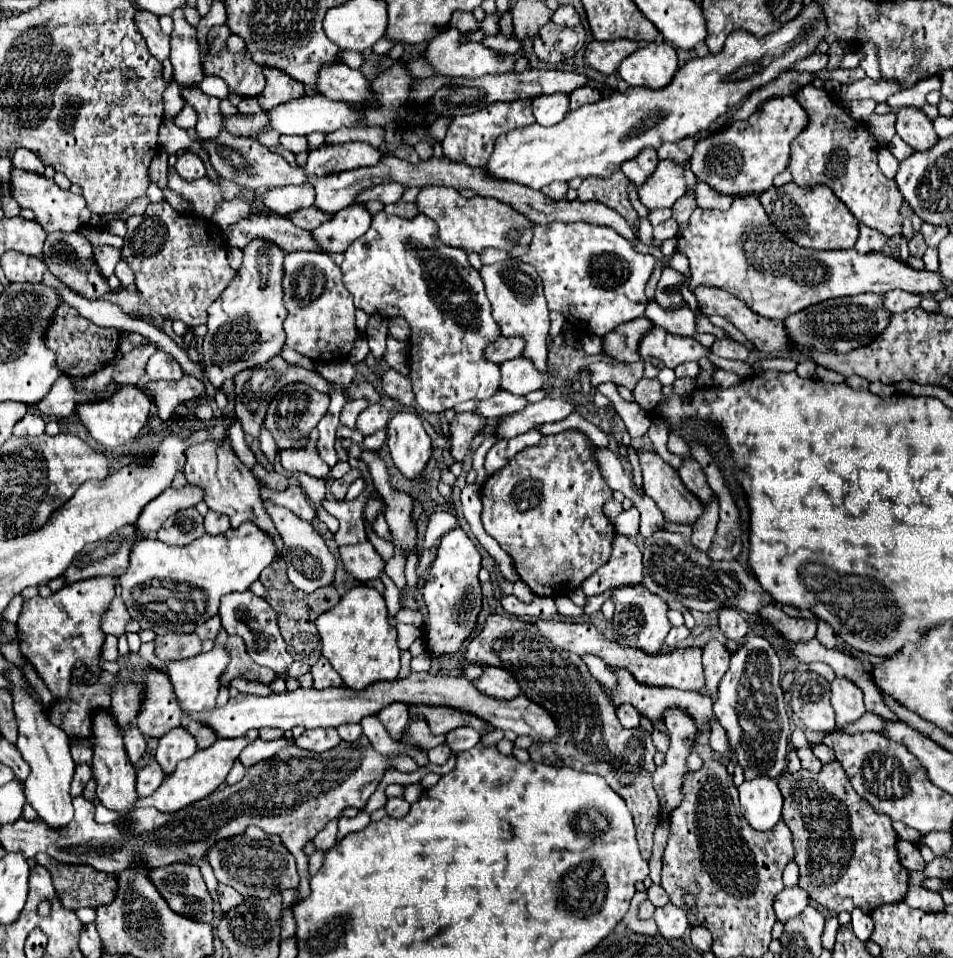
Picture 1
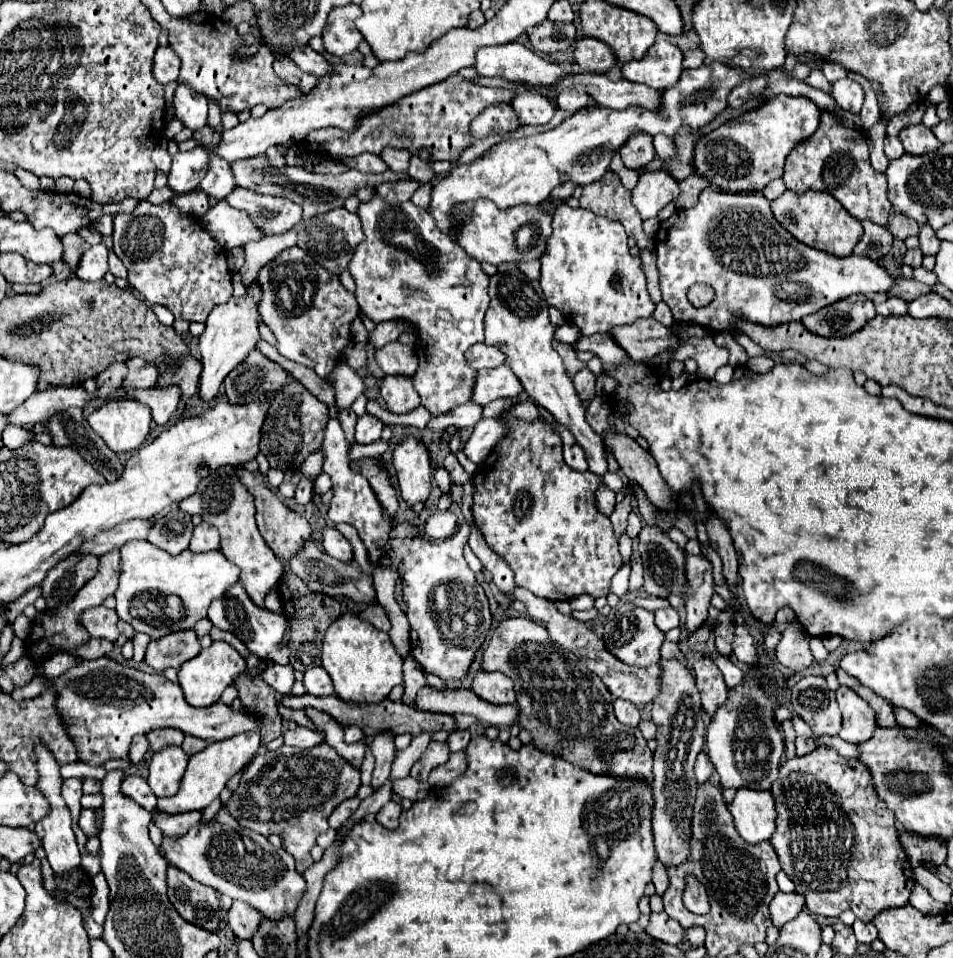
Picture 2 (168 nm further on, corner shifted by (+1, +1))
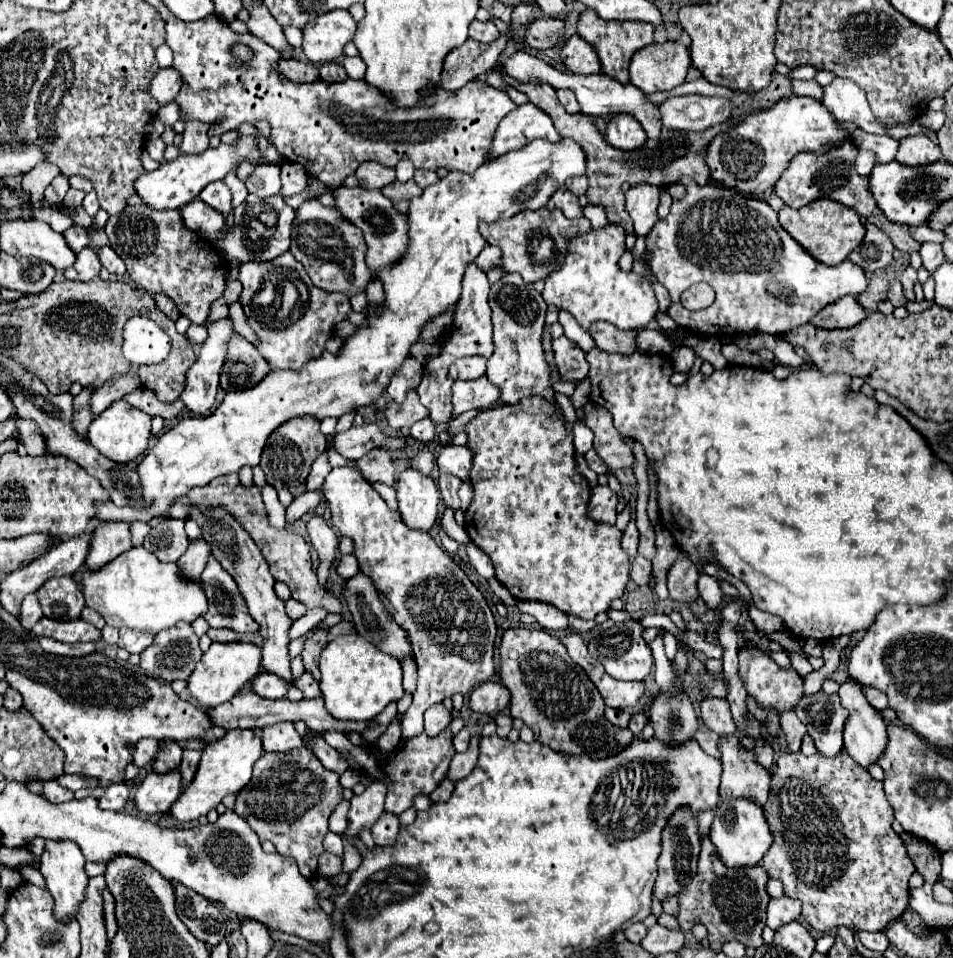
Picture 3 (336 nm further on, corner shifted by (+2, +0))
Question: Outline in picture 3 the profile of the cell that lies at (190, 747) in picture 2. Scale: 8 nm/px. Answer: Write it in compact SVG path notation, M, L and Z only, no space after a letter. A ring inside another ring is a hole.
M190 748L184 750L182 762L180 762L180 768L178 768L180 774L182 774L182 788L186 788L186 784L190 784L192 774L194 774L196 768L198 768L200 756L202 756L202 750L190 750Z

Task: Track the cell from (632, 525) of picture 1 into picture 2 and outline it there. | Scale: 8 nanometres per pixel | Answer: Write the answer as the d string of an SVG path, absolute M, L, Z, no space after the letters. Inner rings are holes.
M631 513L631 515L629 515L629 523L627 523L627 535L629 535L631 539L635 539L635 537L639 535L641 527L643 527L641 517L639 517L637 513Z

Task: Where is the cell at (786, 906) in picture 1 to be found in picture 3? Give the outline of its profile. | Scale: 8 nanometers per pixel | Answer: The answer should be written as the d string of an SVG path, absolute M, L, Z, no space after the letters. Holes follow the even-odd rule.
M788 896L772 898L770 904L768 904L766 924L772 930L778 930L782 924L788 924L792 920L798 920L800 918L800 908L802 908L800 900L794 900L794 898L788 898Z

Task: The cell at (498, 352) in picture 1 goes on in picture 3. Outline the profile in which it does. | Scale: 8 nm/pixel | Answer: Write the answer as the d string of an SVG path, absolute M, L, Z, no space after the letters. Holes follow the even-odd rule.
M466 356L466 358L460 358L456 360L452 366L450 366L450 378L454 380L474 380L474 378L480 378L484 376L486 372L486 356Z

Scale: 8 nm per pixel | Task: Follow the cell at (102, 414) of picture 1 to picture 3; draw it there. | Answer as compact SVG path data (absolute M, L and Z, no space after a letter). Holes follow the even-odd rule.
M118 400L108 406L100 416L96 416L88 428L88 442L100 450L104 456L116 462L130 462L146 452L150 440L150 420L152 416L130 406L126 400Z

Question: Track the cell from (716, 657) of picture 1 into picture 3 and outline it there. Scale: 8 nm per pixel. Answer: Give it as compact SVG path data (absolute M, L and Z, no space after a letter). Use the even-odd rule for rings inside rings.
M704 696L700 702L700 710L702 710L702 722L708 730L712 730L716 734L734 734L736 732L736 724L732 720L726 698Z

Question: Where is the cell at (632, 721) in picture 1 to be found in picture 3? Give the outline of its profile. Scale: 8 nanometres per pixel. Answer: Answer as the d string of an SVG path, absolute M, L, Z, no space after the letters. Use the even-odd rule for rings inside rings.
M606 708L606 716L614 726L628 728L628 722L630 722L632 714L628 710L620 710L620 708Z

